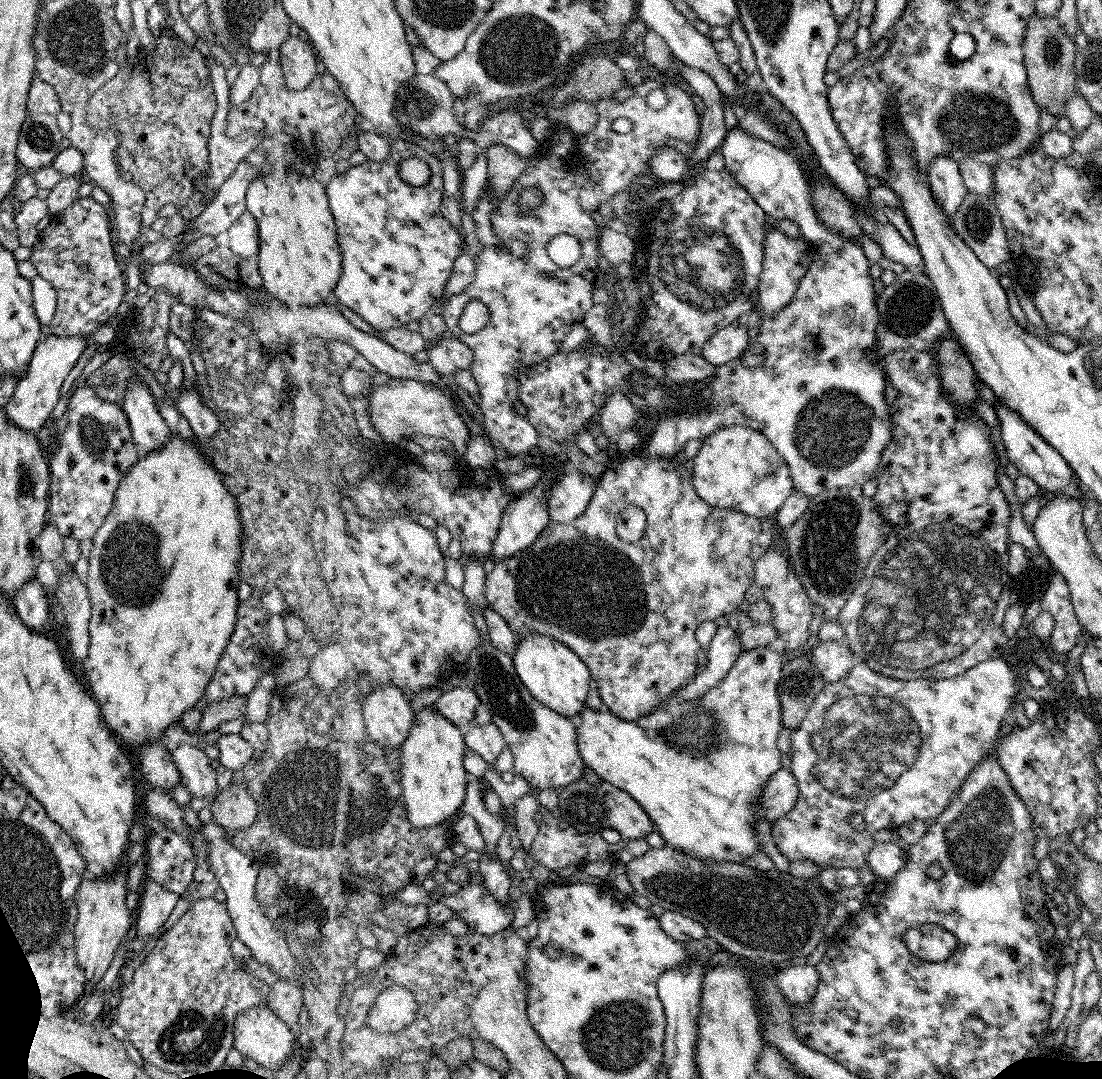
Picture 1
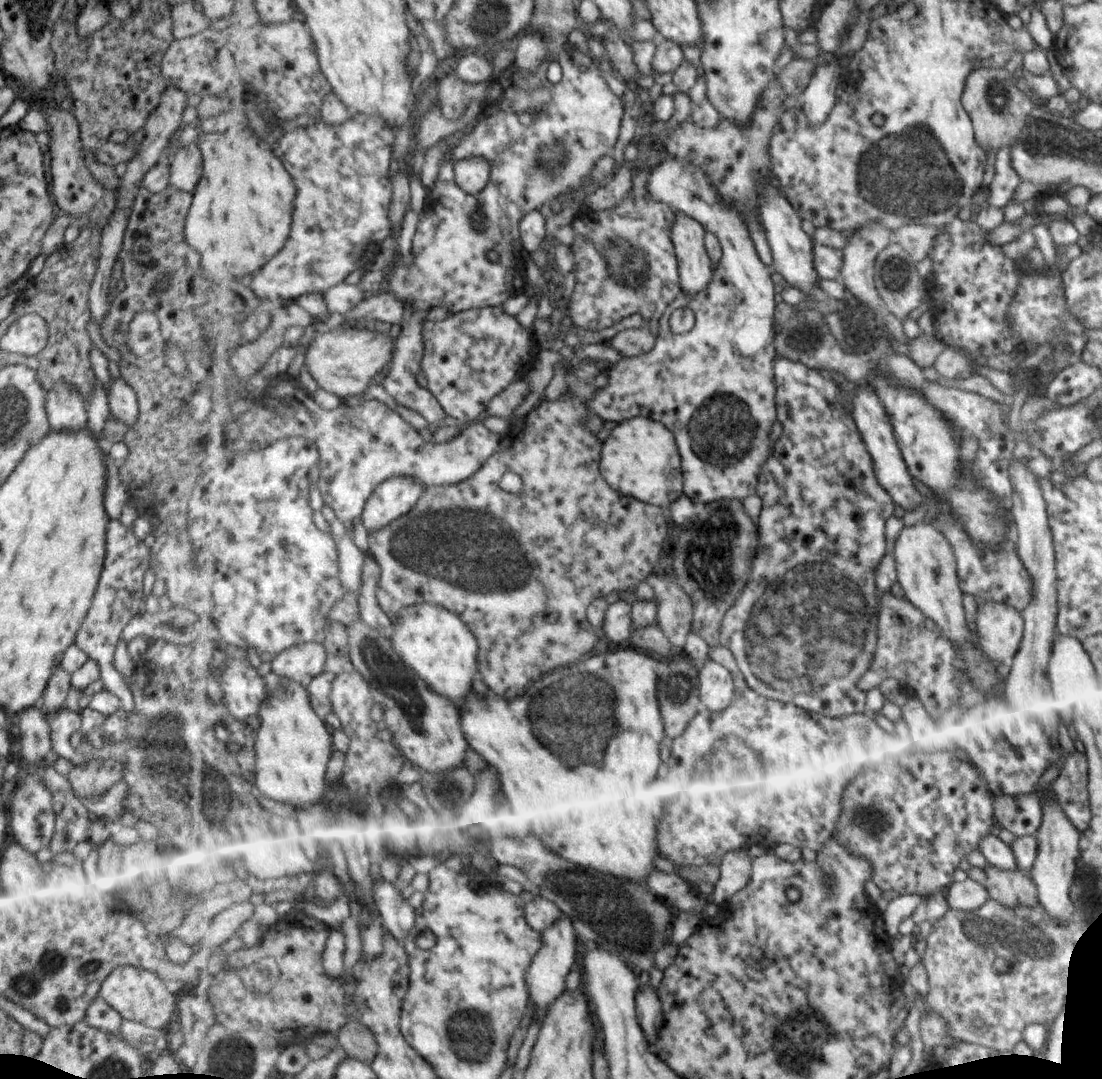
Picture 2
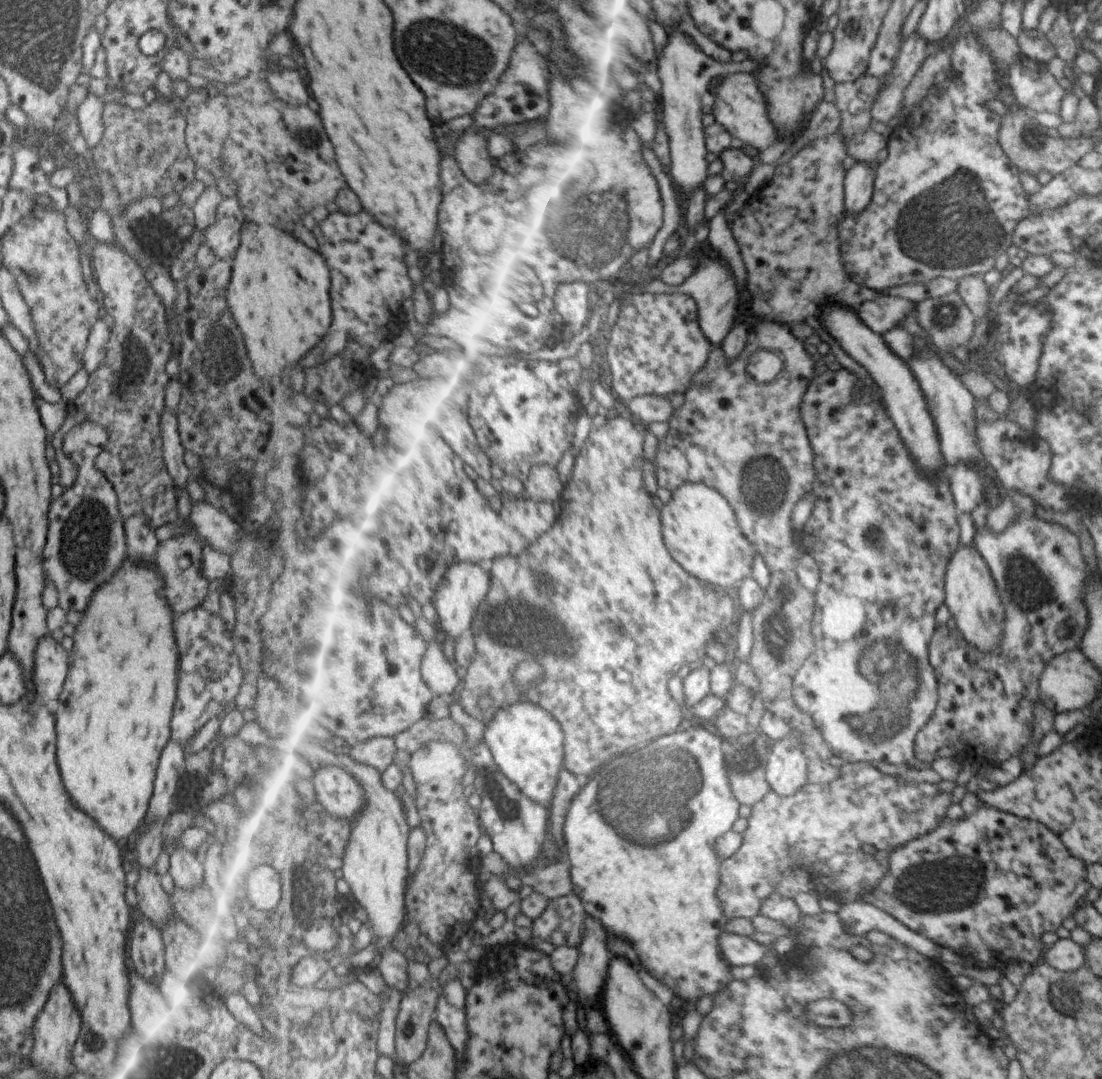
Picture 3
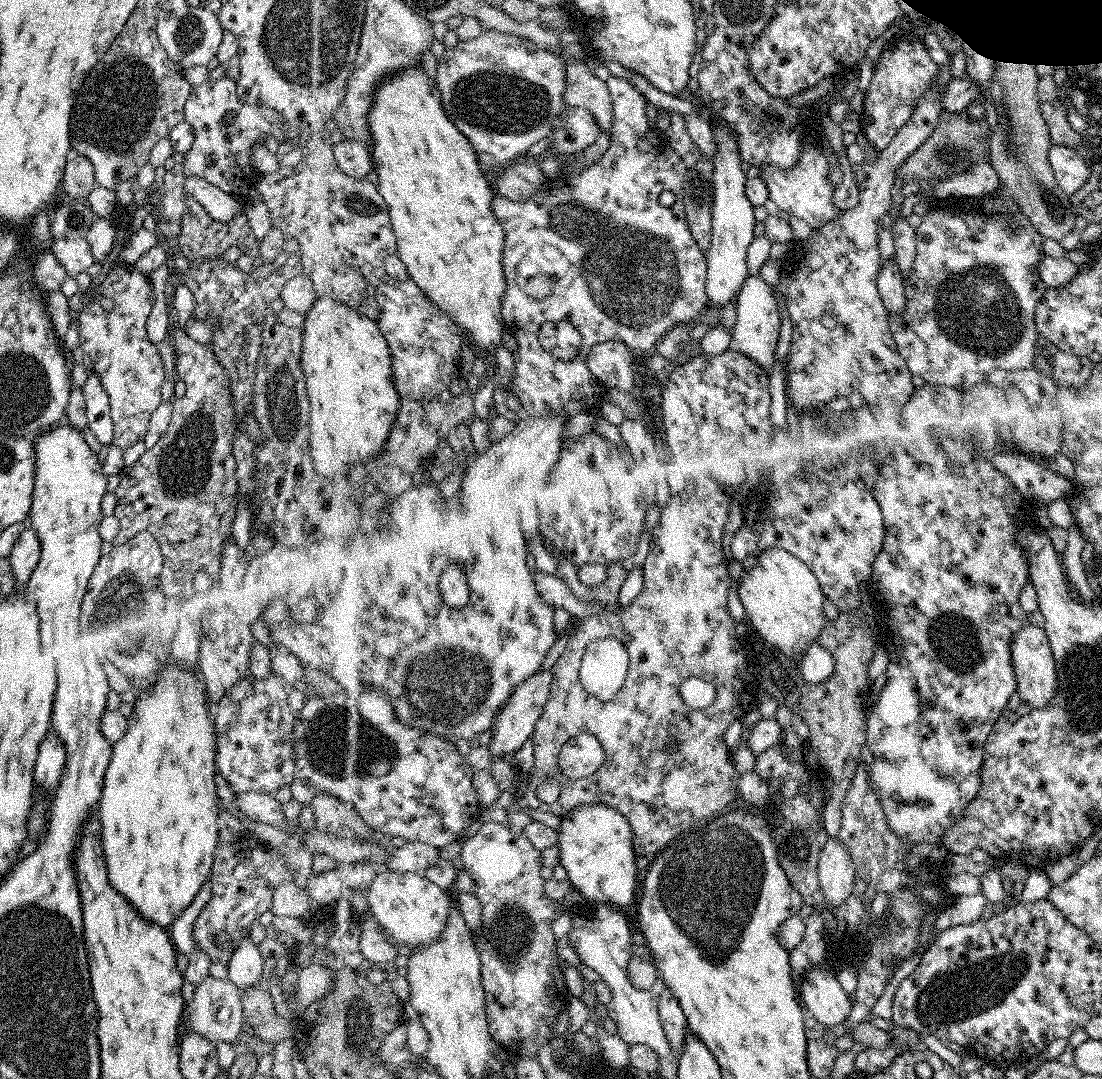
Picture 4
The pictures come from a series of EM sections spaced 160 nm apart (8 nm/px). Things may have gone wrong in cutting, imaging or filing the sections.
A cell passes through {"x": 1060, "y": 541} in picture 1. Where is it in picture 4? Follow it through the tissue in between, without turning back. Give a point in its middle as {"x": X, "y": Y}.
{"x": 1037, "y": 679}

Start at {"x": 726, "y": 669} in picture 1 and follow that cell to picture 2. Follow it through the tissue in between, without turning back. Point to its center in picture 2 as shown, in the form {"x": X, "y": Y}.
{"x": 619, "y": 620}

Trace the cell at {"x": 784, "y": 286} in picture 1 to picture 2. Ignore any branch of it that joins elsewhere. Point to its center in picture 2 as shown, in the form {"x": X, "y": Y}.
{"x": 698, "y": 267}

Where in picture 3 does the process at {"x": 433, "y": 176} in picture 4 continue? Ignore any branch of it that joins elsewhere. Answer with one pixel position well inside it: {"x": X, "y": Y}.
{"x": 374, "y": 117}

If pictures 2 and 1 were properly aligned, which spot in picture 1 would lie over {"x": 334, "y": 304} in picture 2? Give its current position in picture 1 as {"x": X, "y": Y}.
{"x": 407, "y": 344}

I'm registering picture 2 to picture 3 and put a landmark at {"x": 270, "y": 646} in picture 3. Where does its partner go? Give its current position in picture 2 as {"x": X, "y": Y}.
{"x": 188, "y": 550}

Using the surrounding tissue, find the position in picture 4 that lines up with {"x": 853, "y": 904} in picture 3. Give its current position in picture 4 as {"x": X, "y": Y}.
{"x": 901, "y": 1007}

